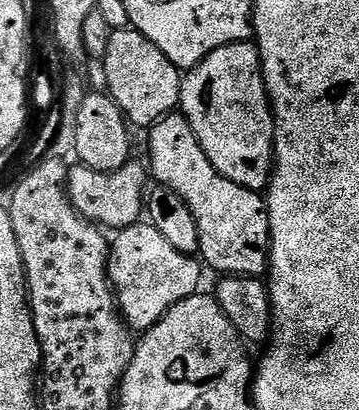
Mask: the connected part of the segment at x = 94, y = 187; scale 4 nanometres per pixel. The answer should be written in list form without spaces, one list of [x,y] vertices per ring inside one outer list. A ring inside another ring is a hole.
[[[130,158],[122,168],[110,172],[91,170],[86,164],[77,162],[69,170],[69,201],[79,215],[87,217],[93,224],[100,224],[105,230],[120,230],[142,219],[143,189],[150,180],[148,167],[142,161],[140,164],[137,158]]]

